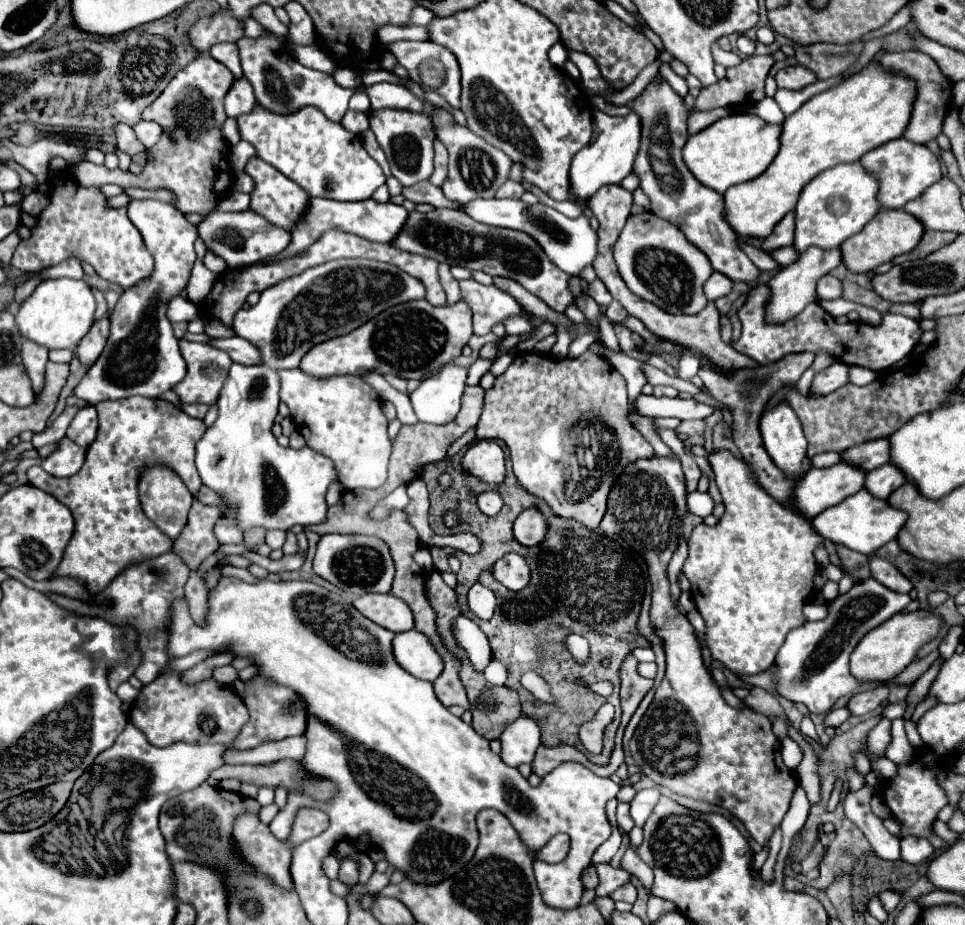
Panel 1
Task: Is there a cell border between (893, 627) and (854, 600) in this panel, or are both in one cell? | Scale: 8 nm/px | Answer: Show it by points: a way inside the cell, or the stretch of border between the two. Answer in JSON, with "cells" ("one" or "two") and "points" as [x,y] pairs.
{"cells":"two","points":[[865,683],[858,682],[850,674],[849,661],[851,653],[868,632],[871,632],[876,626],[883,624],[894,614],[901,613]]}

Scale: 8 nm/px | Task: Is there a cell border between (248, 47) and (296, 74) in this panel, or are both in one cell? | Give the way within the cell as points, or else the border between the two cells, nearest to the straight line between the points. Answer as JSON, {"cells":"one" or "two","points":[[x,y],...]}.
{"cells":"one","points":[[294,75]]}

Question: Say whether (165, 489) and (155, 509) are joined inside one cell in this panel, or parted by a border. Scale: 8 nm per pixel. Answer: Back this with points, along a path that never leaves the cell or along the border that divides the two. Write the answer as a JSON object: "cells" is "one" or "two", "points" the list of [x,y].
{"cells":"one","points":[[156,499]]}

